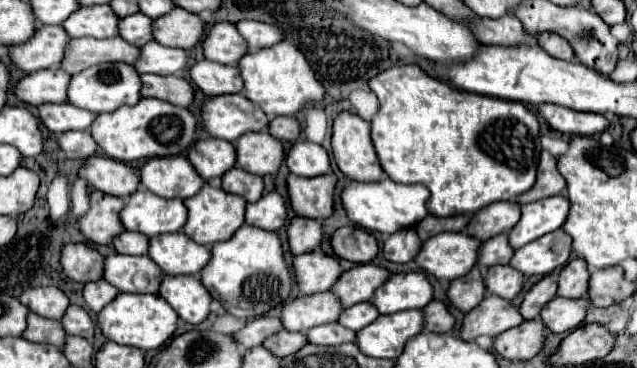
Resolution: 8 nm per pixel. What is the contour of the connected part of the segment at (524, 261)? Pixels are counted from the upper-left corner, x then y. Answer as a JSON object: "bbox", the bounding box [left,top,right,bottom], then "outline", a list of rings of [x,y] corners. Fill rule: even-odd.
{"bbox":[510,228,572,276],"outline":[[[560,228],[556,232],[550,232],[548,236],[540,236],[540,240],[534,240],[524,248],[518,248],[510,264],[524,276],[544,276],[550,274],[554,268],[564,266],[570,258],[570,252],[572,236]]]}

